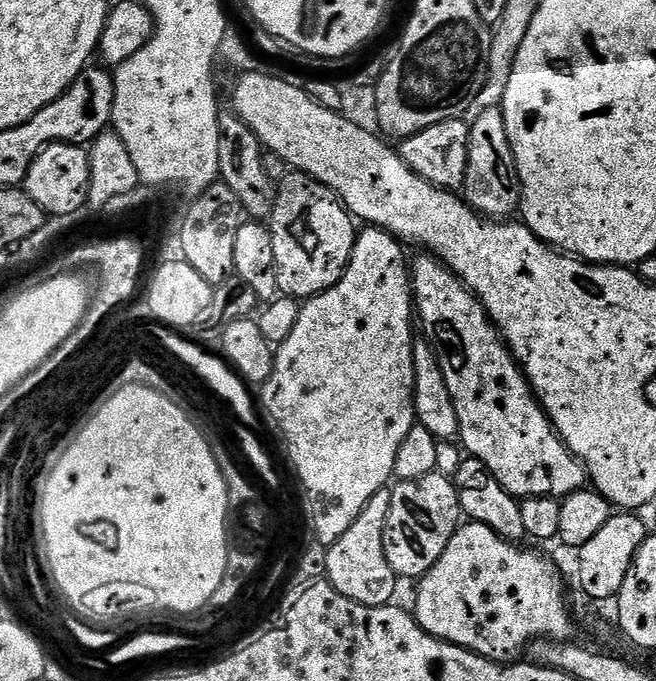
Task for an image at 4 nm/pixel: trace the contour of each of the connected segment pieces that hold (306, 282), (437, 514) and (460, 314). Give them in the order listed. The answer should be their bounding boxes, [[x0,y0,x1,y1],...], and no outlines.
[[270,171,358,302],[384,471,461,582],[410,254,586,498]]

